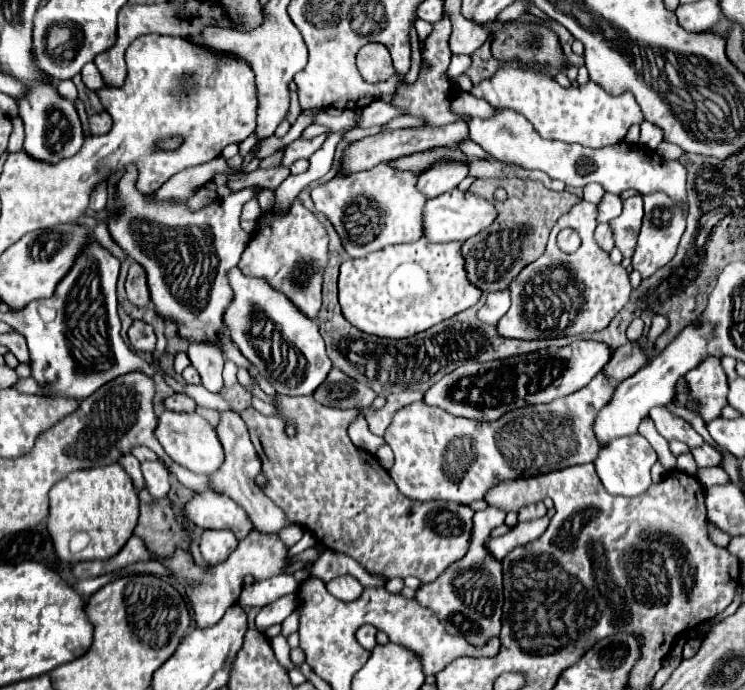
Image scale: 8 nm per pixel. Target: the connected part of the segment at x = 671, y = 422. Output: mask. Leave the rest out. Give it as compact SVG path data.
M654 407L654 409L650 411L650 417L654 419L656 429L660 431L660 435L662 435L666 441L674 441L674 439L676 439L676 441L686 443L690 449L700 447L702 441L704 441L688 421L672 415L666 407Z

